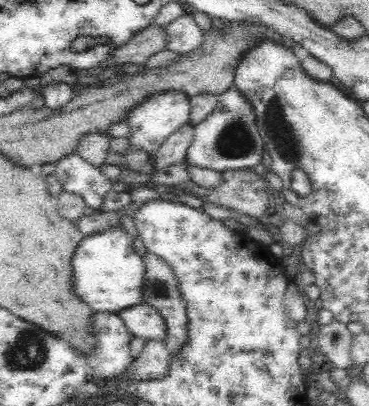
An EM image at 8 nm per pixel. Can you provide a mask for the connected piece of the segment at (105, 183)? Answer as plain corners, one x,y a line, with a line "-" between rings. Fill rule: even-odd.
74,151
56,162
55,174
64,191
79,195
95,215
105,213
102,205
112,191
113,181
99,167
88,163

